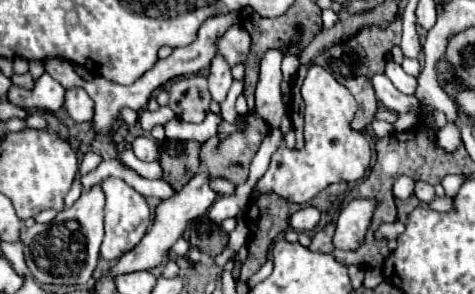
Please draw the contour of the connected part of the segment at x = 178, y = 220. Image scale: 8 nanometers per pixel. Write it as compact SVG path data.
M208 173L196 174L180 192L174 192L172 198L160 200L160 204L154 210L154 222L152 228L146 232L146 236L140 240L138 246L134 246L128 254L124 254L114 266L112 266L112 276L124 274L124 272L136 272L136 270L154 270L164 262L164 254L170 250L170 246L182 236L186 230L186 224L192 218L202 216L208 212L208 208L214 204L216 192L208 186Z

